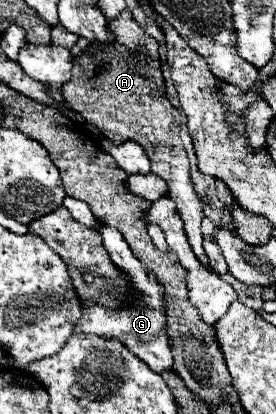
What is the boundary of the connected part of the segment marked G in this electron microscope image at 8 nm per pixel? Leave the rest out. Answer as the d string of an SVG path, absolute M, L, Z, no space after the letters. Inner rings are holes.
M101 226L99 228L101 236L103 236L103 246L109 252L109 258L113 260L113 264L127 274L129 284L133 286L133 292L137 294L137 298L129 300L127 308L121 310L105 310L99 304L85 304L81 302L81 318L77 320L73 332L81 332L81 334L97 334L103 338L115 338L121 344L125 344L125 348L129 348L137 358L141 358L153 372L161 374L173 368L173 356L171 356L171 340L167 336L167 300L165 300L165 288L157 282L155 274L151 270L147 270L131 252L131 248L127 246L127 242L123 240L121 232L117 232L111 226Z

